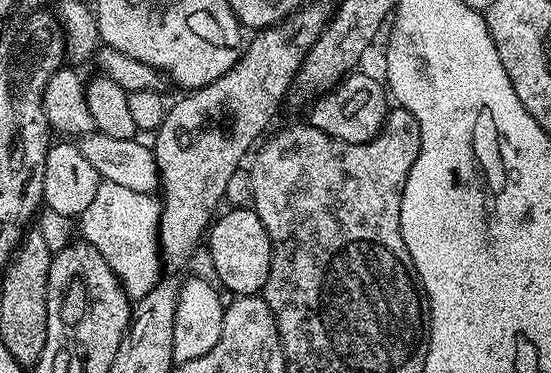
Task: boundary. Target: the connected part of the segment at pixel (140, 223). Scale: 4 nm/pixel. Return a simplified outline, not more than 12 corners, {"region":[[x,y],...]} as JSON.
{"region":[[101,180],[79,217],[130,301],[163,276],[156,195]]}

